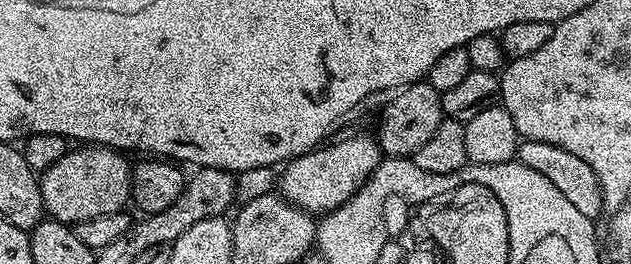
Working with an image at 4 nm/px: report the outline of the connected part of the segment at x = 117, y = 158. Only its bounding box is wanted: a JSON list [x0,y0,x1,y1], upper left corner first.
[41,144,132,224]

